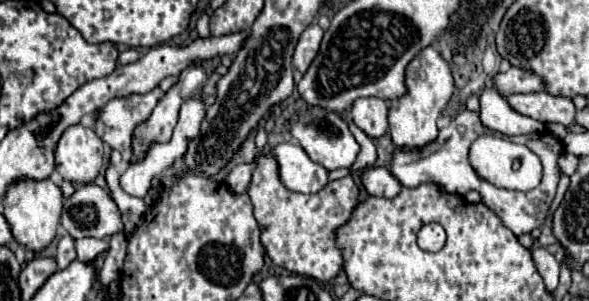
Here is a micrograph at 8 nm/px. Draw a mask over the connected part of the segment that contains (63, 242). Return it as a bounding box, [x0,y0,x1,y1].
[57,236,77,270]

